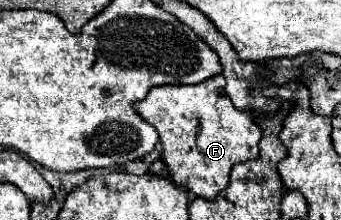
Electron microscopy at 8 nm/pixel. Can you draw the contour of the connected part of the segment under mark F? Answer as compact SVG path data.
M214 75L198 85L154 87L140 103L136 103L136 111L158 129L162 161L168 165L170 177L198 197L218 197L218 193L228 187L232 165L258 159L262 129L252 113L240 111L232 105L230 97L224 93L222 75Z

